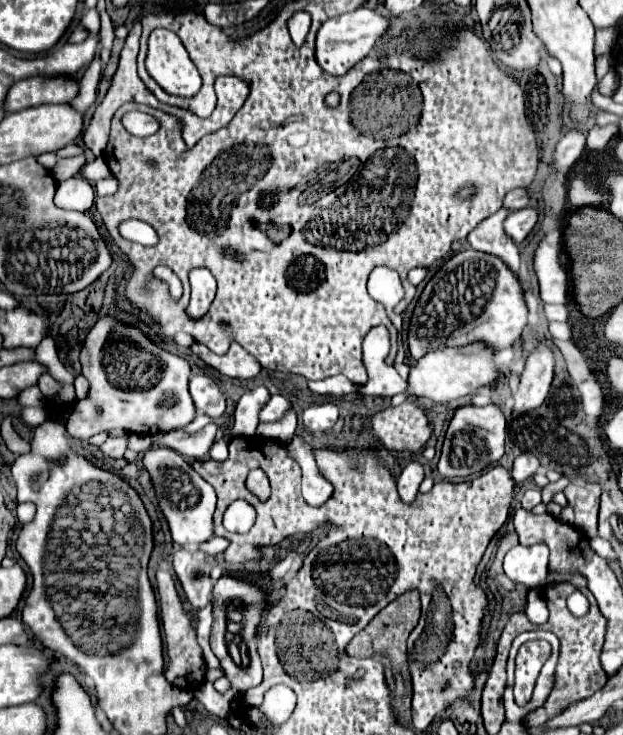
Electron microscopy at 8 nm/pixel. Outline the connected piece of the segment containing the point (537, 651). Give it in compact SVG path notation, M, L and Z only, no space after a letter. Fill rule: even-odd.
M527 641L521 645L515 657L515 701L519 705L525 705L531 699L535 679L549 655L551 655L551 645L547 641ZM527 689L529 697L523 695L523 691L527 693Z

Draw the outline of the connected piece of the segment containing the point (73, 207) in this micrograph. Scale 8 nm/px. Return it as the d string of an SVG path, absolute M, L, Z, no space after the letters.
M79 175L63 181L57 185L55 193L55 205L59 209L67 211L89 211L95 199L95 191L87 179L81 179Z

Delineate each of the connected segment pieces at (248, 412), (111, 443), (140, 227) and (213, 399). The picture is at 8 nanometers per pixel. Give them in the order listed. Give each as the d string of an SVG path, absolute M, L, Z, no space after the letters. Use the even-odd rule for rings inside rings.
M255 387L251 391L247 391L237 407L235 407L235 415L233 415L233 425L231 431L235 435L253 435L257 429L257 419L259 419L259 409L269 401L269 391L265 387Z
M119 437L119 439L107 439L103 445L101 445L101 451L105 457L111 457L111 459L121 459L123 453L127 449L127 439L125 437Z
M127 219L119 225L119 233L123 239L139 243L141 245L155 245L157 243L157 233L153 231L153 227L145 221L137 221L137 219Z
M193 375L189 381L189 393L197 411L207 411L207 415L213 419L225 413L225 397L211 377Z

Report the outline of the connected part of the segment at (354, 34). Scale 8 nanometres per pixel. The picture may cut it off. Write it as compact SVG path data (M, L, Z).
M359 7L353 13L345 13L325 21L317 31L317 45L315 45L315 59L319 67L331 75L347 73L355 63L359 63L369 53L369 49L375 45L377 37L383 35L387 25L389 23L385 17L377 15L367 7Z

